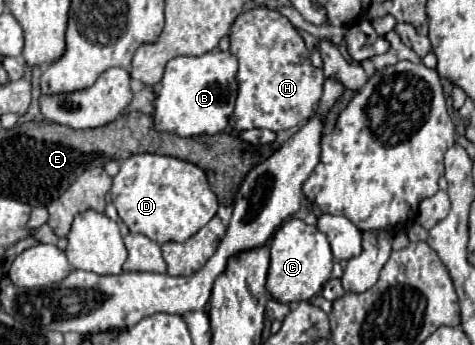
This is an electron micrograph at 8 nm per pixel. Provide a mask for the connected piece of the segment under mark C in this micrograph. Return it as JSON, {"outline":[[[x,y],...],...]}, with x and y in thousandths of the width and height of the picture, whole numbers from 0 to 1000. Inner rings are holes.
{"outline":[[[617,629],[600,641],[566,699],[566,722],[571,722],[571,774],[562,791],[558,838],[575,855],[575,867],[592,878],[651,872],[655,861],[672,855],[680,826],[697,809],[701,745],[693,699],[667,658],[646,652],[634,635]]]}

